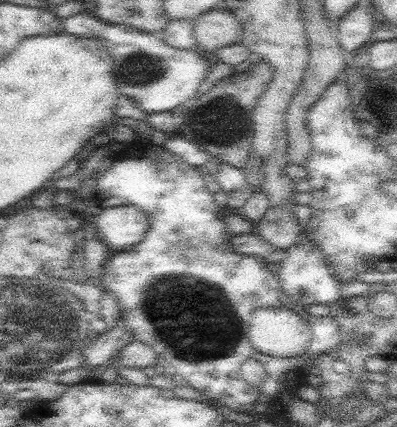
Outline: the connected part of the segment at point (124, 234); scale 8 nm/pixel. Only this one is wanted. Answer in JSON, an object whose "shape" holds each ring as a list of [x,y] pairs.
{"shape":[[[138,206],[105,208],[97,220],[97,229],[108,248],[120,251],[144,239],[148,227],[148,214]]]}

